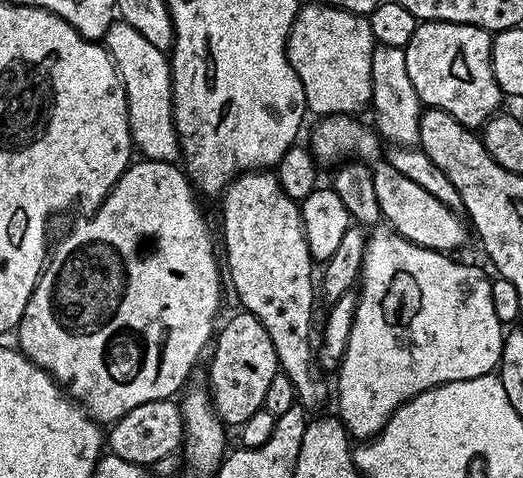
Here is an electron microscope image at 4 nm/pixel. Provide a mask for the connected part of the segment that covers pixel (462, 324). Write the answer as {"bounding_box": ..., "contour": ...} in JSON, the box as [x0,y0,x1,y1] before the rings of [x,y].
{"bounding_box":[337,226,505,438],"contour":[[[382,226],[374,233],[368,235],[365,246],[365,258],[361,271],[361,283],[357,288],[357,299],[355,301],[355,321],[349,334],[347,349],[343,360],[339,363],[337,375],[339,375],[339,409],[337,415],[347,425],[348,433],[352,437],[370,438],[379,433],[387,425],[389,418],[407,400],[411,400],[417,394],[425,390],[433,390],[442,384],[449,382],[461,382],[469,378],[481,378],[490,376],[498,369],[501,358],[501,346],[503,345],[503,333],[505,325],[497,318],[493,310],[493,294],[491,293],[491,280],[479,268],[471,264],[458,264],[448,253],[435,252],[431,248],[422,248],[413,242],[409,242],[403,236],[399,236],[390,227]]]}

